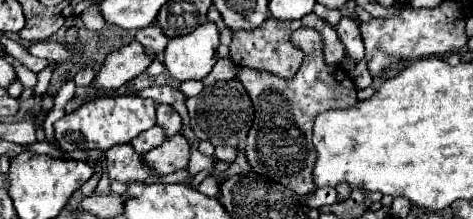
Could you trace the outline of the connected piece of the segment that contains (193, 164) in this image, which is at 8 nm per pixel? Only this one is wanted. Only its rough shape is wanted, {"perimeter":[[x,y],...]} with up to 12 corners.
{"perimeter":[[191,144],[189,172],[192,182],[197,172],[213,168],[215,158],[201,154]]}

